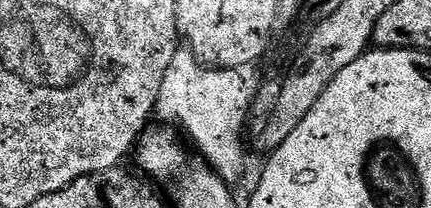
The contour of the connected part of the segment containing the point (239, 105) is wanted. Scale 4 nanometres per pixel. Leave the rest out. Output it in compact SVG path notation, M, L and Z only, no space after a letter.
M179 48L172 64L168 64L164 88L160 88L157 117L166 121L163 123L173 124L183 135L186 133L195 148L207 158L203 159L223 176L242 174L246 170L242 129L246 126L246 113L249 115L252 110L252 90L246 87L242 76L236 70L203 66L189 48Z

